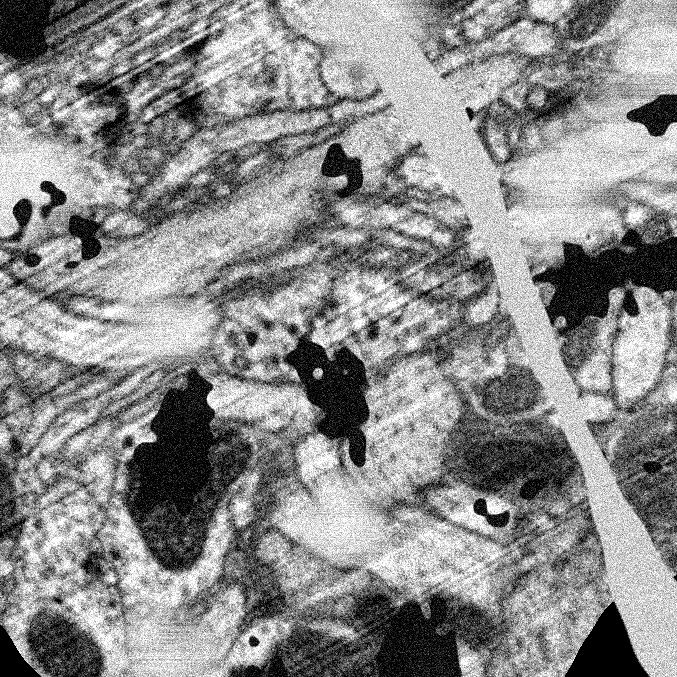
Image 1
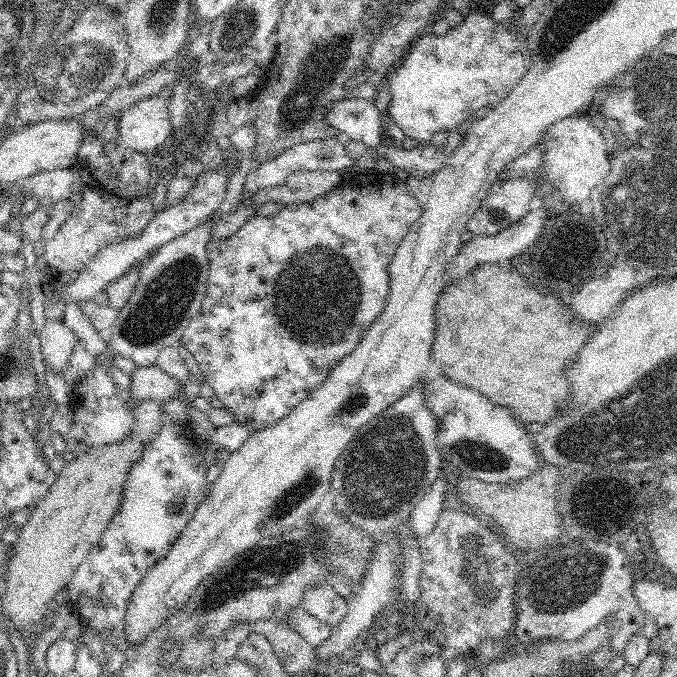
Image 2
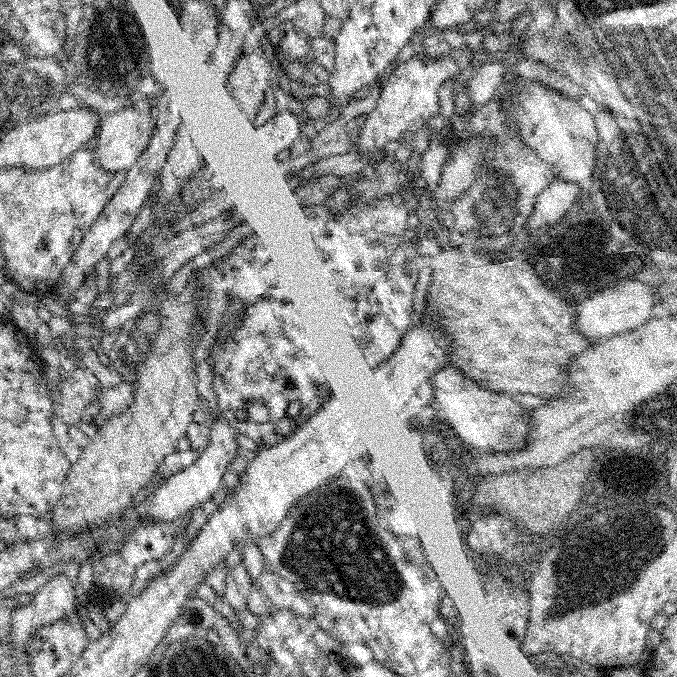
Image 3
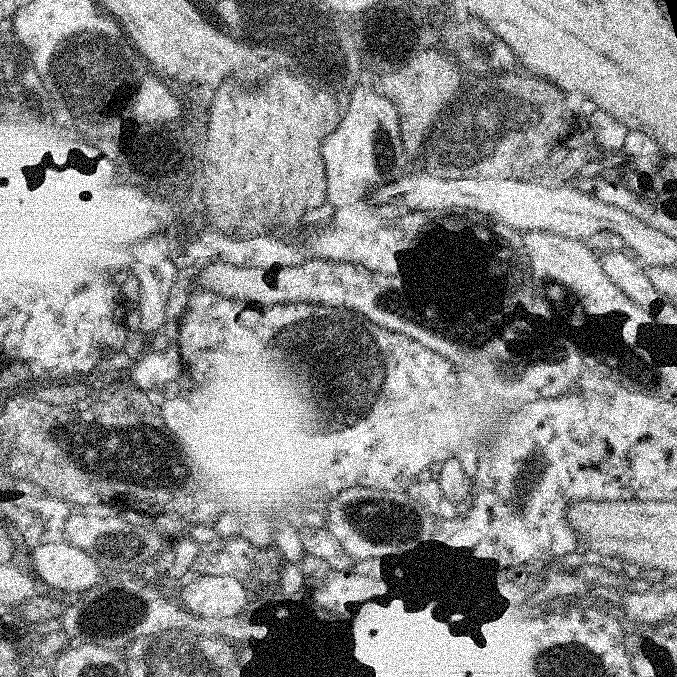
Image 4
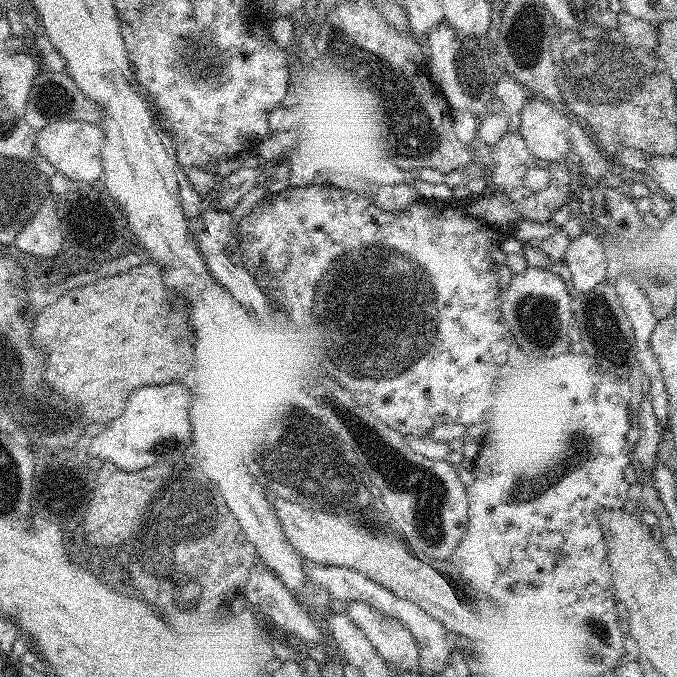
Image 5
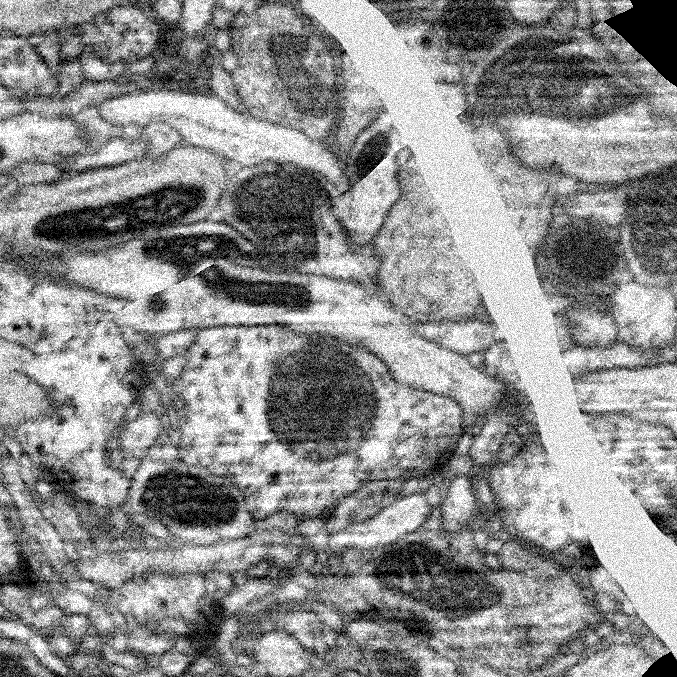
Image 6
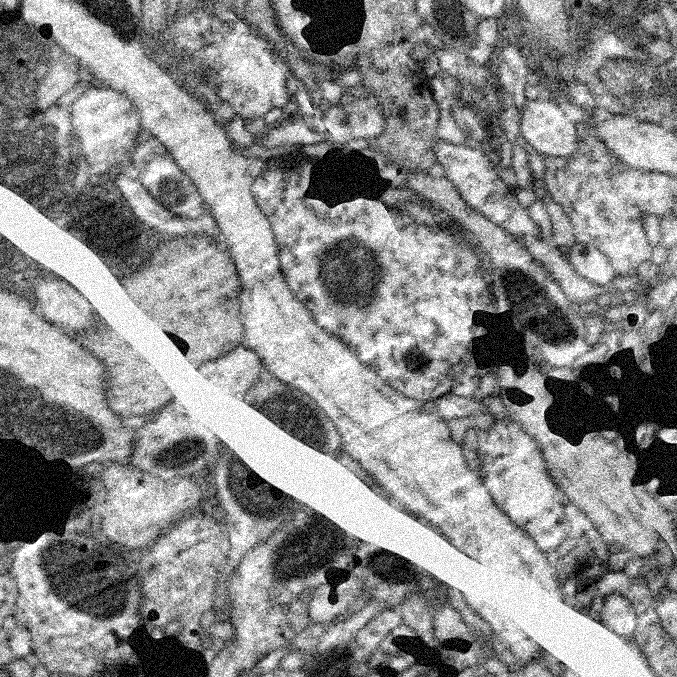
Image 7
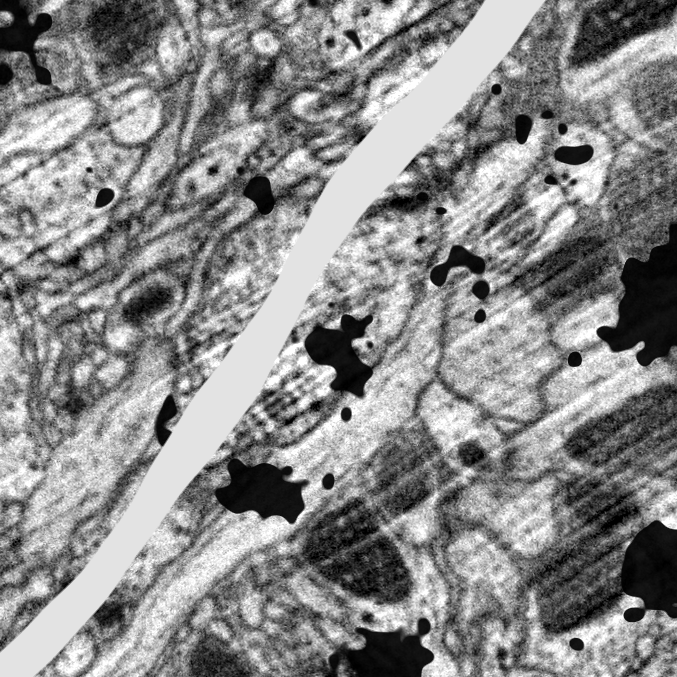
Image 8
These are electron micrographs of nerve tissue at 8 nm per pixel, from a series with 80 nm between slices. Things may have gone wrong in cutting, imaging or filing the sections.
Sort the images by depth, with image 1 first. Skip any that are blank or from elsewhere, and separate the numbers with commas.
1, 3, 8, 7, 2, 6, 4, 5

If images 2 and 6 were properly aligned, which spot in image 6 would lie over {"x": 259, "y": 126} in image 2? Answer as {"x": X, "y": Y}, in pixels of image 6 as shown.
{"x": 368, "y": 578}

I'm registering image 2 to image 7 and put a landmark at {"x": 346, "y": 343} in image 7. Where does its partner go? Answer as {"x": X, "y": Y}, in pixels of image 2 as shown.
{"x": 328, "y": 371}

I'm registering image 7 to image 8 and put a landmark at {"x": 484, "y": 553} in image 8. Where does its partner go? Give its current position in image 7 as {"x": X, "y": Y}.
{"x": 183, "y": 545}

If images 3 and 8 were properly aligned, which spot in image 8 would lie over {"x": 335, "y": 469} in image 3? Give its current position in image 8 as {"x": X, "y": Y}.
{"x": 353, "y": 467}

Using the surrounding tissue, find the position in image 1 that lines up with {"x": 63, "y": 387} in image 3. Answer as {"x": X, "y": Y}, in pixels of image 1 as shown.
{"x": 100, "y": 179}

